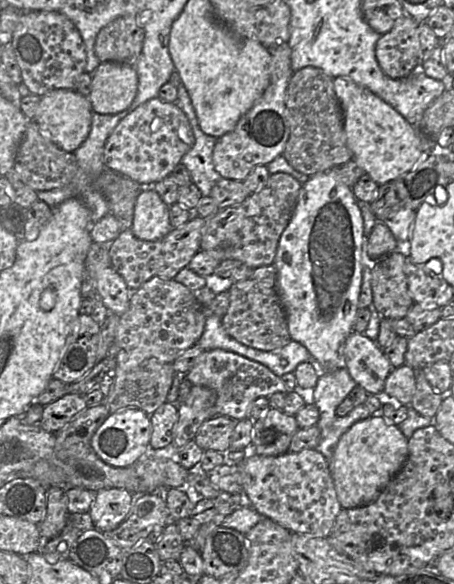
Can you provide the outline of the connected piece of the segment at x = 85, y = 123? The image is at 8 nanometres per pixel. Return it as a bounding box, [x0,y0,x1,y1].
[34,89,93,152]

